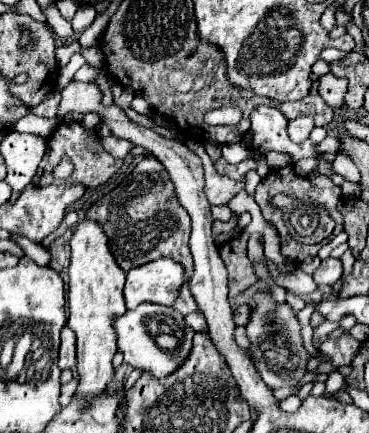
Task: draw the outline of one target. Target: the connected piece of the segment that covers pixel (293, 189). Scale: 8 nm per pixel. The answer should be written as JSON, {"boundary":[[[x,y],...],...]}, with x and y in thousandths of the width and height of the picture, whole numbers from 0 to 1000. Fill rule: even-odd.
{"boundary":[[[775,383],[743,393],[732,402],[732,416],[694,434],[688,457],[710,480],[721,480],[732,471],[732,457],[743,457],[748,448],[780,448],[808,462],[873,471],[883,480],[911,480],[911,467],[921,457],[921,430],[900,425],[894,411],[867,406],[862,397],[818,402],[797,383]]]}

